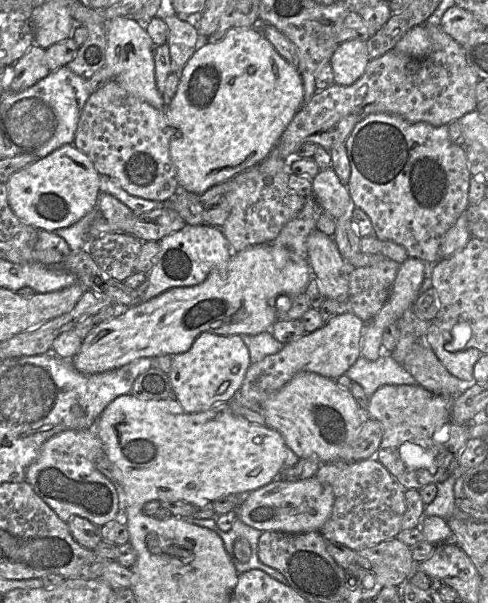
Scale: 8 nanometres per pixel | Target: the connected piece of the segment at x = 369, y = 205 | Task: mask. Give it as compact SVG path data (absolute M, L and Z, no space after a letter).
M390 113L370 114L355 125L345 141L345 146L351 167L347 188L354 206L363 210L370 218L374 235L381 241L390 240L401 245L405 248L409 257L418 258L425 263L438 262L441 259L439 248L442 237L470 205L468 195L472 175L468 169L466 148L456 145L450 140L448 125L433 126L427 122L410 122L401 116Z

